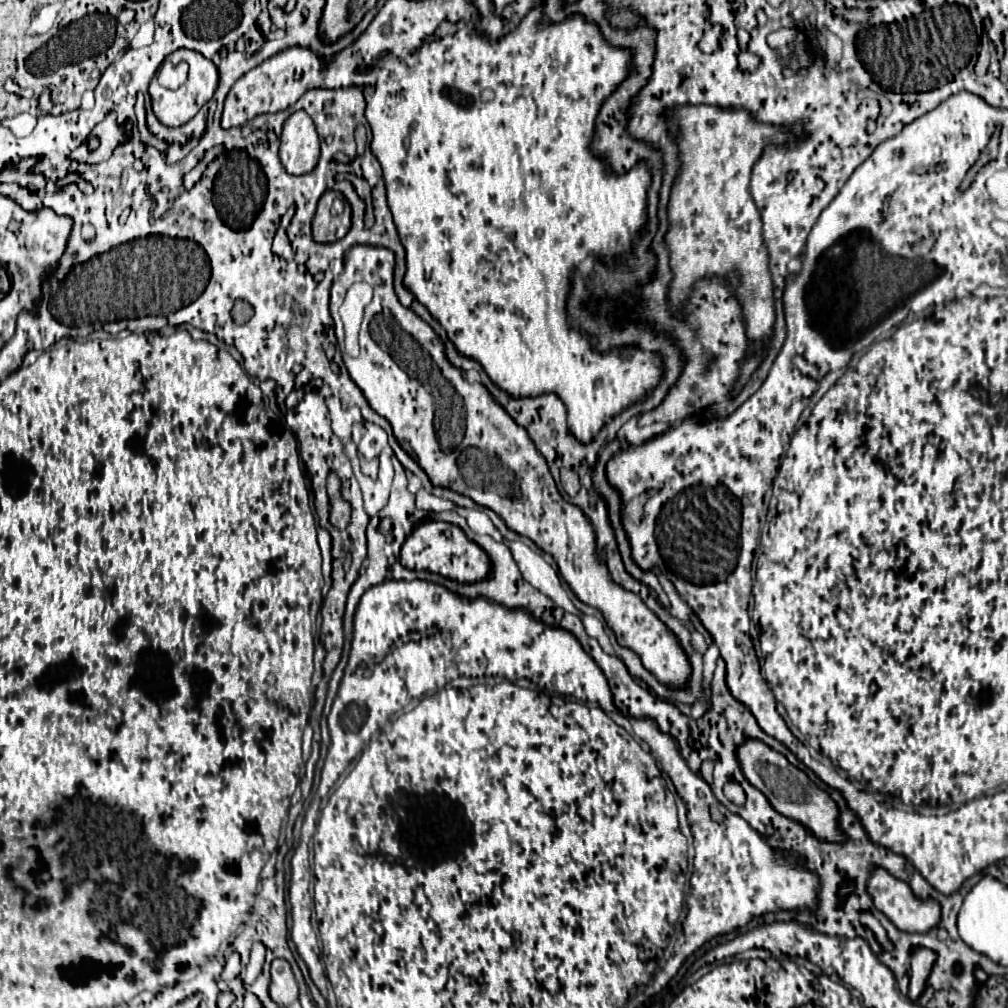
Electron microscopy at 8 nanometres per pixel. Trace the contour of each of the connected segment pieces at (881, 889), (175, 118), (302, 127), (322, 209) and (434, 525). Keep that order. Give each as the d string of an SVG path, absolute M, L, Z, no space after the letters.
M884 868L872 872L868 880L868 892L874 898L874 906L884 912L896 924L896 928L904 932L928 932L940 924L940 904L936 904L936 900L932 898L920 900L904 880L890 876Z
M180 48L176 52L172 52L166 60L170 62L188 62L190 64L190 76L186 80L186 84L182 84L178 90L166 90L158 84L156 76L154 80L150 82L150 96L152 96L152 108L154 108L154 114L158 116L158 120L166 126L182 126L186 124L190 118L196 116L196 112L212 98L212 94L216 92L216 84L218 84L218 72L216 72L216 64L212 64L212 60L204 58L200 52L194 52L194 50L186 50L186 48Z
M298 110L288 116L280 134L280 160L288 174L308 174L320 156L318 134L312 118Z
M328 190L328 192L324 192L324 196L318 202L318 210L312 220L312 238L316 242L322 242L322 244L336 242L336 240L344 238L350 230L350 206L348 204L344 204L342 214L338 214L338 216L330 214L332 202L336 198L340 198L340 194L334 190Z
M422 522L420 526L416 526L414 532L406 538L406 542L402 546L400 564L404 568L410 568L410 570L430 570L434 574L440 574L440 576L450 578L450 580L460 580L464 584L474 584L476 580L484 580L484 576L488 576L488 572L492 570L488 554L476 542L468 540L466 534L458 526L448 524L448 522Z

